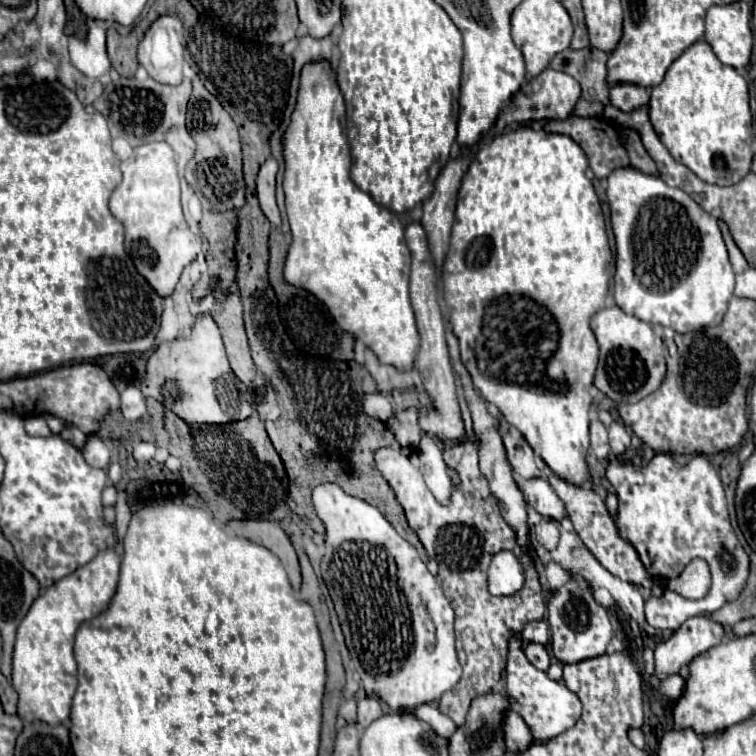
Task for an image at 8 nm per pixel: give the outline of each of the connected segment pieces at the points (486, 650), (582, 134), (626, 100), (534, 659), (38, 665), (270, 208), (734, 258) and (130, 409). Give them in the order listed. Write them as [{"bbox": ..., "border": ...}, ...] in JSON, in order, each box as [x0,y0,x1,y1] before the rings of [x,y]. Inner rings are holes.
[{"bbox":[376,441,546,725],"border":[[[472,441],[446,447],[444,461],[458,473],[460,479],[456,489],[452,489],[448,505],[440,505],[440,501],[436,501],[426,487],[416,449],[400,447],[376,451],[378,471],[394,489],[400,505],[406,511],[406,519],[426,547],[426,553],[438,563],[440,571],[436,579],[456,611],[456,653],[462,665],[462,677],[454,689],[442,695],[438,709],[450,715],[456,725],[462,725],[472,699],[492,693],[500,683],[506,667],[510,637],[520,635],[526,623],[542,619],[546,615],[546,605],[534,559],[530,557],[528,547],[516,541],[516,531],[504,521],[496,505],[496,497],[492,497],[488,479],[480,473],[478,447]],[[502,549],[518,555],[526,567],[524,587],[510,597],[495,597],[486,591],[486,569],[494,553]]]},{"bbox":[544,117,630,181],"border":[[[568,117],[564,121],[548,121],[544,125],[544,129],[548,133],[562,133],[572,137],[586,153],[588,161],[590,161],[590,169],[594,171],[594,175],[602,181],[608,177],[608,173],[616,171],[616,169],[624,169],[630,165],[628,161],[628,153],[620,141],[620,133],[614,125],[610,125],[606,119],[582,119],[582,117]]]},{"bbox":[610,85,650,111],"border":[[[614,85],[610,91],[610,105],[620,111],[636,111],[648,105],[650,93],[638,85]]]},{"bbox":[526,643,550,671],"border":[[[530,643],[526,645],[526,655],[530,663],[540,669],[540,671],[548,671],[548,665],[550,665],[550,659],[548,659],[548,653],[546,653],[546,647],[544,645],[538,645],[538,643]]]},{"bbox":[12,549,120,725],"border":[[[112,549],[100,551],[88,565],[76,569],[68,577],[48,587],[30,607],[28,615],[18,625],[14,643],[12,685],[20,695],[18,717],[22,721],[46,721],[60,725],[68,721],[72,697],[76,691],[76,661],[72,655],[74,633],[82,621],[104,611],[116,591],[120,573],[120,555]]]},{"bbox":[256,157,282,227],"border":[[[272,157],[266,159],[256,179],[256,191],[258,191],[258,199],[260,199],[260,207],[264,215],[274,227],[280,227],[282,219],[276,205],[276,173],[278,173],[278,161]]]},{"bbox":[718,219,748,273],"border":[[[718,219],[718,225],[720,225],[720,231],[722,231],[724,243],[726,243],[726,247],[728,247],[728,253],[730,253],[730,263],[732,263],[732,267],[734,267],[734,273],[742,273],[742,271],[746,271],[746,269],[748,269],[748,263],[746,263],[744,255],[740,253],[740,249],[736,247],[736,243],[732,241],[732,235],[730,235],[730,231],[728,231],[726,223],[724,223],[722,219]]]},{"bbox":[120,385,146,421],"border":[[[128,385],[120,393],[120,399],[122,399],[122,407],[120,407],[122,415],[128,421],[138,421],[146,413],[146,397],[140,393],[136,385]]]}]

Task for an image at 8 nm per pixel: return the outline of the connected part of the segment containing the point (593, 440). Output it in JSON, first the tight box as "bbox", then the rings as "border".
{"bbox":[590,419,610,459],"border":[[[596,419],[590,423],[590,453],[598,459],[606,459],[610,453],[608,445],[608,429]]]}

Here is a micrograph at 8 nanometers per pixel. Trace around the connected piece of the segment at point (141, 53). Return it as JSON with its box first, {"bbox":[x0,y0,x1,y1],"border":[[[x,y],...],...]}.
{"bbox":[138,15,184,85],"border":[[[174,15],[158,17],[138,45],[138,63],[154,81],[164,85],[180,85],[184,65],[182,21]]]}

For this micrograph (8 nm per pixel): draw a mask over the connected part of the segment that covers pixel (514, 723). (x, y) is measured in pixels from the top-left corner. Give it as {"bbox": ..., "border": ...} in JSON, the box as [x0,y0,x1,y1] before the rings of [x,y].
{"bbox":[502,709,532,751],"border":[[[512,709],[504,711],[502,737],[508,751],[522,751],[532,745],[532,735],[530,735],[528,725]]]}

